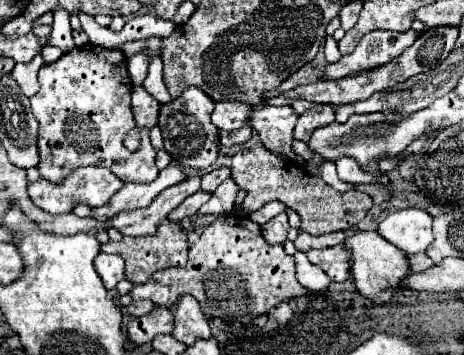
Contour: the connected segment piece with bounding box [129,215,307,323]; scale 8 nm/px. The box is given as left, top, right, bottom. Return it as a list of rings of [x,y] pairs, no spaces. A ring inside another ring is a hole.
[[[223,215],[215,219],[211,225],[203,227],[197,243],[189,247],[189,261],[185,267],[161,269],[147,283],[133,285],[133,289],[129,291],[131,299],[149,299],[161,307],[171,307],[173,299],[177,299],[177,295],[183,293],[193,295],[199,301],[203,313],[209,317],[221,317],[223,321],[251,323],[253,317],[261,313],[269,313],[277,303],[285,299],[305,295],[307,289],[301,287],[299,281],[295,279],[293,257],[285,253],[283,245],[269,245],[261,235],[261,227],[253,223],[249,217],[241,219],[235,215]]]

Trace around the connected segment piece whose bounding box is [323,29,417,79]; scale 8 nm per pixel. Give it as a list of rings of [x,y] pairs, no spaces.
[[[413,29],[405,33],[371,31],[357,43],[353,53],[343,55],[337,63],[329,63],[323,71],[323,79],[341,79],[357,71],[365,71],[365,67],[375,69],[379,65],[385,65],[401,55],[401,51],[405,51],[409,45],[413,45],[415,39],[417,33]]]

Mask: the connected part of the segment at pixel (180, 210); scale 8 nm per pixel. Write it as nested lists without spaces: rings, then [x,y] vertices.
[[[199,189],[197,193],[189,195],[189,197],[187,197],[187,199],[173,211],[173,215],[171,215],[169,219],[171,219],[171,221],[179,221],[179,219],[183,219],[183,217],[191,217],[191,215],[195,215],[195,213],[199,211],[199,207],[201,207],[203,203],[207,203],[211,197],[213,197],[213,193]]]

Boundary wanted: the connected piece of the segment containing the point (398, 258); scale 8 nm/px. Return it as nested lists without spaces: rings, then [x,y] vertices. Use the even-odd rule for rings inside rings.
[[[353,229],[353,233],[345,237],[343,247],[351,255],[349,269],[357,291],[363,297],[373,299],[373,303],[389,303],[395,289],[401,285],[401,279],[409,273],[405,253],[395,245],[391,245],[389,241],[385,241],[377,231],[359,231],[359,229]]]

